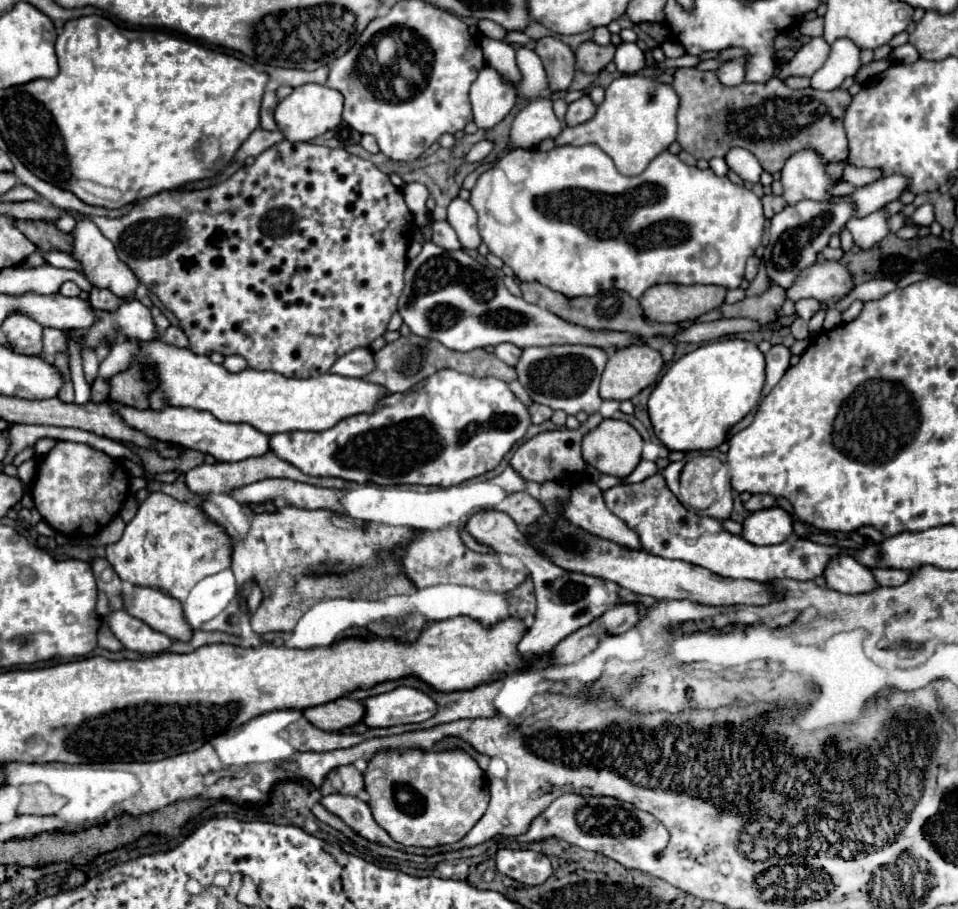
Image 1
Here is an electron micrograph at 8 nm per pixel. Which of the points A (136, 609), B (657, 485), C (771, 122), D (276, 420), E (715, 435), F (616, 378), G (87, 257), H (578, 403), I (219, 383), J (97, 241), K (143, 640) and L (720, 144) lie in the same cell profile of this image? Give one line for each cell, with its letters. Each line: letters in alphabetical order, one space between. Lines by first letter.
A
B
C L
D I
E
F
G J
H
K

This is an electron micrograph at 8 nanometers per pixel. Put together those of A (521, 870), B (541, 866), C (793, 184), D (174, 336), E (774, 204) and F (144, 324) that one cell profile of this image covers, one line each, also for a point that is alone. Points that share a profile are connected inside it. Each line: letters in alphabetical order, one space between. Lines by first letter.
A B
C
D
E
F

